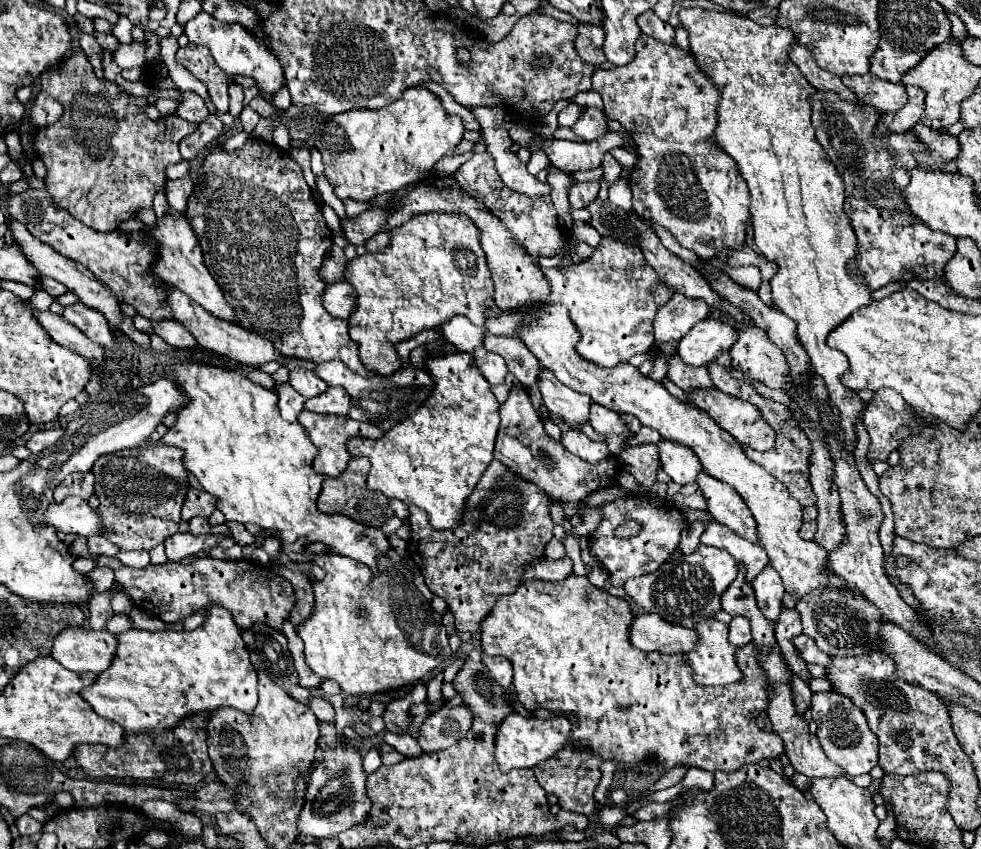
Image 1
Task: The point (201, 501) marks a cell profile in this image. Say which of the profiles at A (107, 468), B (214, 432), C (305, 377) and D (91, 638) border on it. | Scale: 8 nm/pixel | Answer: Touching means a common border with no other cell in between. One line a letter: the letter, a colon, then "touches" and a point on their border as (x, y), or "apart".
A: touches (183, 502)
B: touches (212, 495)
C: apart
D: apart

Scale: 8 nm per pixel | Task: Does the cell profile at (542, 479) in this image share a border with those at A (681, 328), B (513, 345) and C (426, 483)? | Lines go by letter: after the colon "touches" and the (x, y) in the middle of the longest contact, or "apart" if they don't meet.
A: apart
B: touches (521, 384)
C: touches (497, 431)

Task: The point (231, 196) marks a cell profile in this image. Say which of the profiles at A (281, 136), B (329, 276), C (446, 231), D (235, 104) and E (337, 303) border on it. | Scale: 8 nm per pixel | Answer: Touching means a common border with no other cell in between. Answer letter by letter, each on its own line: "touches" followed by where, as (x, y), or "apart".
A: touches (279, 147)
B: touches (320, 266)
C: touches (358, 349)
D: apart
E: touches (326, 309)

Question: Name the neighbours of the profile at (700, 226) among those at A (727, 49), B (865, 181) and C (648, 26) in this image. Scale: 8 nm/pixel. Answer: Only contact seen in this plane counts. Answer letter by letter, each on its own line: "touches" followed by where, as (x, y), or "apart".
A: touches (715, 127)
B: apart
C: touches (656, 39)

